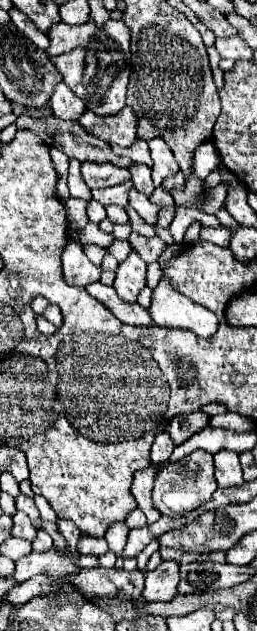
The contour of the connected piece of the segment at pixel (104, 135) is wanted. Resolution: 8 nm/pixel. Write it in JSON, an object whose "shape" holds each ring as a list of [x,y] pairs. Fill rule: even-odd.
{"shape":[[[124,107],[118,115],[110,117],[98,117],[92,111],[86,111],[82,119],[78,121],[90,135],[106,141],[116,143],[120,147],[130,147],[138,141],[138,117],[130,107]]]}

